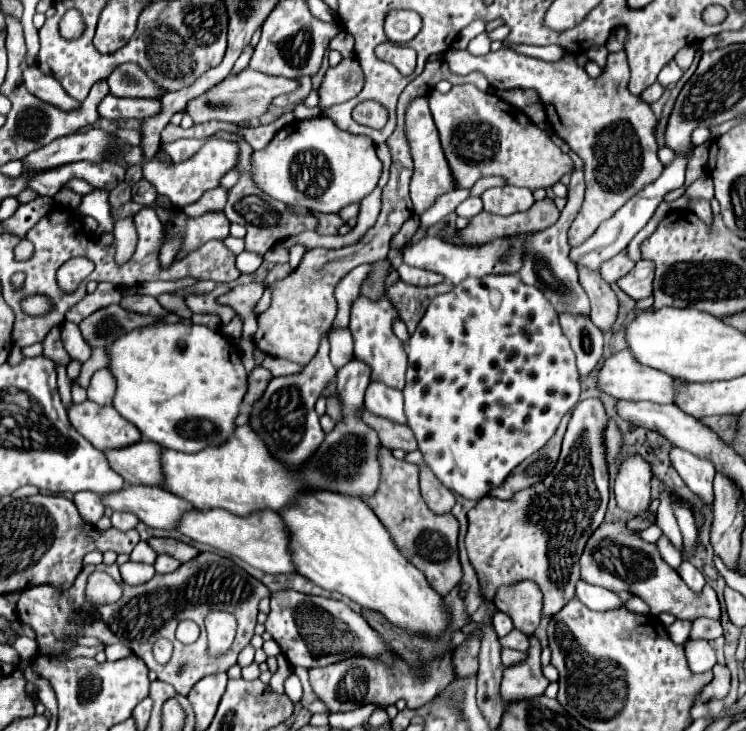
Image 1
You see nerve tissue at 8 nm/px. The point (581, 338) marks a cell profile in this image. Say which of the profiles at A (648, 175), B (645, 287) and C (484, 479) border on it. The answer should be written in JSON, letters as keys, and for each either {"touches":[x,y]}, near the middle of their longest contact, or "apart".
{"A":"apart","B":"apart","C":{"touches":[570,346]}}

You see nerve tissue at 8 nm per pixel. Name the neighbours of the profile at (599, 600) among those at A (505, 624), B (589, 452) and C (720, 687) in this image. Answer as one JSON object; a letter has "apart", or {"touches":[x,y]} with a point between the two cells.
{"A":"apart","B":{"touches":[575,587]},"C":"apart"}

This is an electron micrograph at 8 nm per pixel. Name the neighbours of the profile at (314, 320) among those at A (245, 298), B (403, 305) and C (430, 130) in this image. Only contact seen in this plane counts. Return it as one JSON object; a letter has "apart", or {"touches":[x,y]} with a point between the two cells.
{"A":{"touches":[256,329]},"B":"apart","C":{"touches":[410,152]}}

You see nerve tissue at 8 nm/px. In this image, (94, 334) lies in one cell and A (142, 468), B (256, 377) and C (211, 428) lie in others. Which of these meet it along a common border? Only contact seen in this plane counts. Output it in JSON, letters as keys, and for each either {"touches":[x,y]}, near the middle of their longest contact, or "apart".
{"A":"apart","B":"apart","C":{"touches":[129,331]}}

